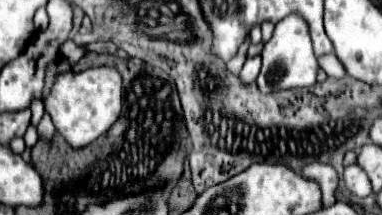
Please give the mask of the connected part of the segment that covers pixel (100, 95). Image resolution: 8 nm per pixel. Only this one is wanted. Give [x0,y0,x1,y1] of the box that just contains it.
[43,67,123,147]

